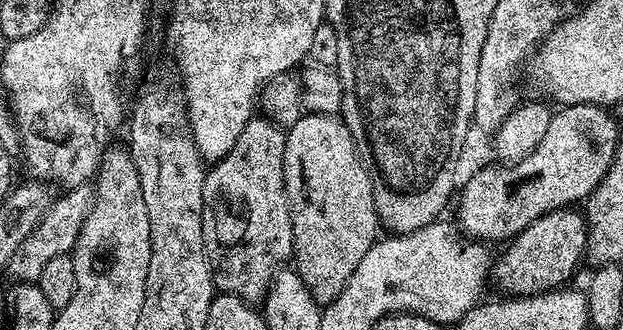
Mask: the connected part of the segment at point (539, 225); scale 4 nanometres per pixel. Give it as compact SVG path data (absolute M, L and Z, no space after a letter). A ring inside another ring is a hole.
M578 208L549 210L547 214L528 224L528 228L524 228L516 237L509 239L506 248L492 262L492 282L503 290L503 295L527 298L533 294L546 294L549 290L565 287L569 283L566 281L577 272L578 265L583 265L586 257L586 215Z

